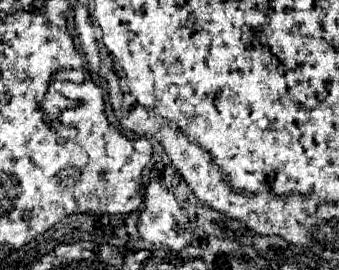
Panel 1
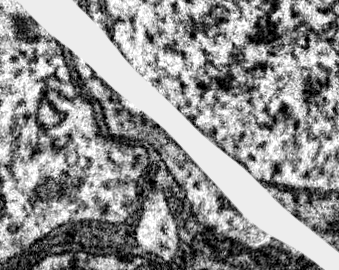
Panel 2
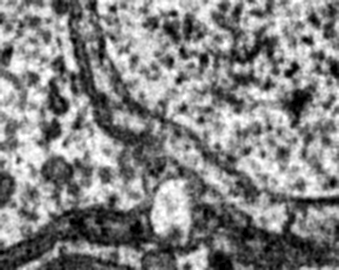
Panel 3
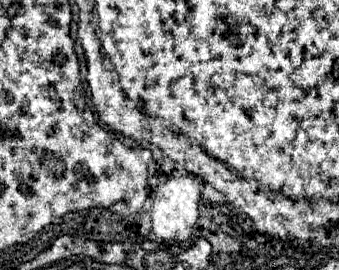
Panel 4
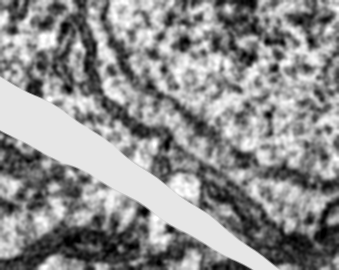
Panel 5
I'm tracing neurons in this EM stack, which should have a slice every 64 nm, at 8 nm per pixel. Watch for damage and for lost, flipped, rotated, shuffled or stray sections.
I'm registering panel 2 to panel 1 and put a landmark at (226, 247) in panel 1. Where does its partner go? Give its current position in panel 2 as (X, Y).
(211, 267)

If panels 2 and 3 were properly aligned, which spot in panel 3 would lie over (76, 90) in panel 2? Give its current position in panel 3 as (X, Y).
(84, 79)

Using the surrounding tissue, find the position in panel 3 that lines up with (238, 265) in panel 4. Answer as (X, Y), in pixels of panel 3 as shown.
(238, 265)

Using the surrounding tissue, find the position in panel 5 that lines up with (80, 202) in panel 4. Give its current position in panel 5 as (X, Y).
(67, 221)

